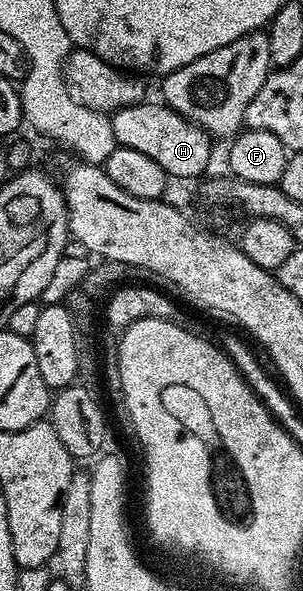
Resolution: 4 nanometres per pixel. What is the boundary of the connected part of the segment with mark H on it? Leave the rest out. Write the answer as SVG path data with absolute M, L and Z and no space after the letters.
M141 102L128 105L111 113L112 129L117 145L139 150L142 154L154 158L169 178L176 176L180 180L192 180L195 176L203 177L208 163L212 160L213 137L209 136L199 124L192 123L182 114L168 107L163 102L148 104Z

